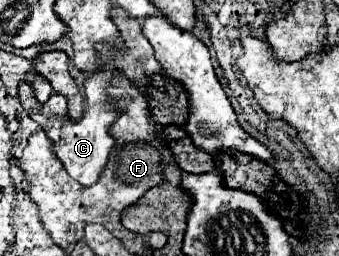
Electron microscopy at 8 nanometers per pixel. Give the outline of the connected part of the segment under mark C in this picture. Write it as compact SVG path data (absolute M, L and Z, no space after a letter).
M96 77L88 79L86 111L84 111L84 117L80 121L72 121L68 117L68 101L66 101L64 95L52 93L46 103L38 103L36 97L34 97L34 89L26 81L22 81L20 87L18 87L18 97L20 97L24 109L28 111L28 115L34 121L38 121L38 125L54 141L56 157L62 161L68 175L84 187L98 181L98 177L100 177L100 173L102 173L102 169L108 161L108 153L114 147L114 137L110 135L110 127L116 121L116 117L120 115L120 109L116 107L116 101L106 91L108 83L110 81L102 81L102 77L100 79L96 79Z

